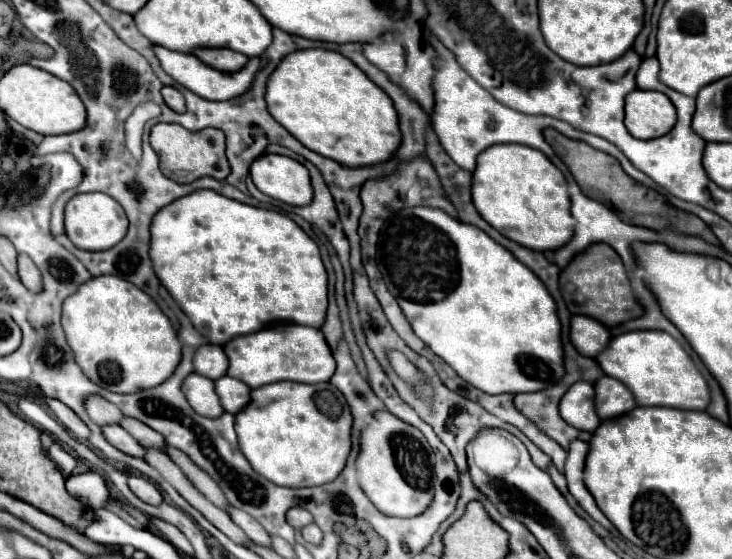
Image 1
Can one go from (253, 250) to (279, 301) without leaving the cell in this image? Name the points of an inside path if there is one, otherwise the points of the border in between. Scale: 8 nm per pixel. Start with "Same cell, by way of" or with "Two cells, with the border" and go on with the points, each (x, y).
Same cell, by way of (278, 284)

